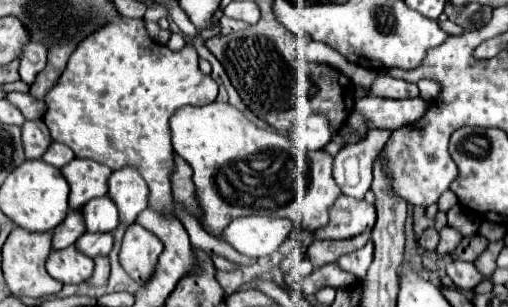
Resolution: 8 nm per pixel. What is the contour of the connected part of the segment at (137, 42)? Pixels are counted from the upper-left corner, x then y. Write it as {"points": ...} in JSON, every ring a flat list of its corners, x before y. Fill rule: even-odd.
{"points":[[121,18,107,24,107,28,97,30,95,36,85,38,75,48,61,78,45,94,47,114,43,120,51,130,51,138,69,146,77,158,107,164,111,170,135,166,149,184,149,206,169,212,169,198,173,198,169,182,169,174,173,170,169,118,181,106,205,106,217,98,217,84,211,80,211,76,203,76,197,64,199,56,191,44,187,44,181,52,171,52,167,46,159,46,149,38,143,20]]}

